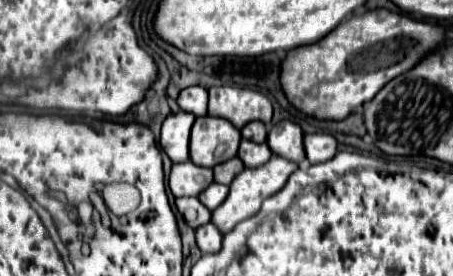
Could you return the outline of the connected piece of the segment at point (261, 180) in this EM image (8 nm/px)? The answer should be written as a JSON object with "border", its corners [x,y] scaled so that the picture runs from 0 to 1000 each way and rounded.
{"border":[[[600,562],[596,583],[583,591],[583,598],[574,598],[574,605],[543,605],[543,612],[539,612],[534,627],[525,627],[525,634],[517,641],[517,656],[508,663],[508,699],[503,699],[503,714],[494,721],[494,736],[490,736],[477,764],[468,764],[468,808],[472,808],[490,844],[503,844],[517,815],[525,815],[530,801],[556,786],[556,779],[574,757],[574,736],[583,728],[583,714],[596,714],[596,707],[605,707],[609,692],[618,692],[618,685],[631,670],[640,627],[649,627],[653,612],[658,612],[658,598],[653,598],[649,583],[627,576],[627,569],[618,569],[618,562]]]}

